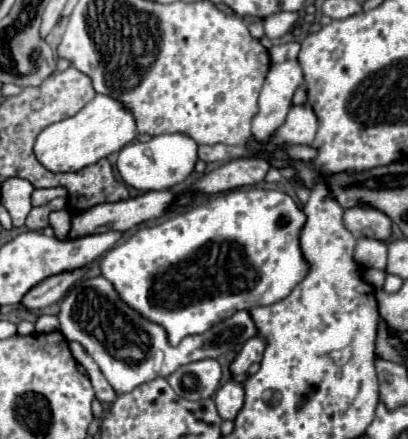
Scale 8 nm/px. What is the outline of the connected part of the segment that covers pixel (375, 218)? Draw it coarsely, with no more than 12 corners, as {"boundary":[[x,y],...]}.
{"boundary":[[369,205],[345,209],[343,223],[355,237],[383,241],[391,219]]}

